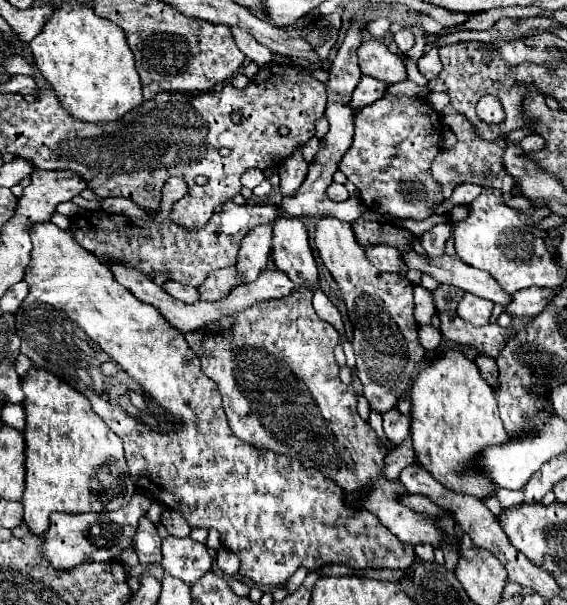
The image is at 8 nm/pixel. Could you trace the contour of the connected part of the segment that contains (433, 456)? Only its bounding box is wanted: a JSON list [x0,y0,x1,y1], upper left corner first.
[411,350,509,502]

